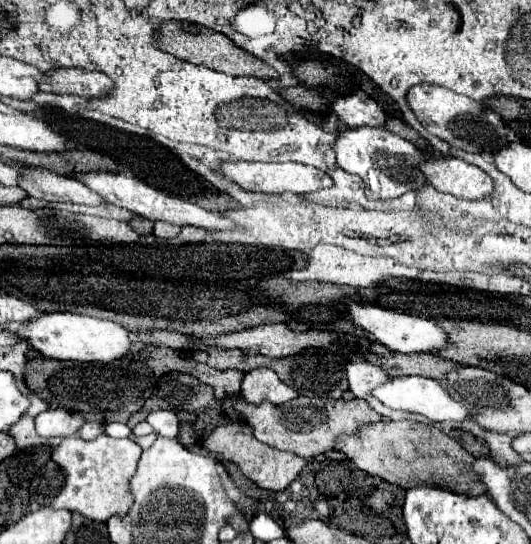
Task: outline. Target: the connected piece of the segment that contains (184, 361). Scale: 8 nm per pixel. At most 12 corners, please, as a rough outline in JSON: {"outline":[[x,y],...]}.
{"outline":[[133,343],[113,363],[31,359],[25,383],[51,409],[127,423],[163,373],[239,393],[243,373]]}

